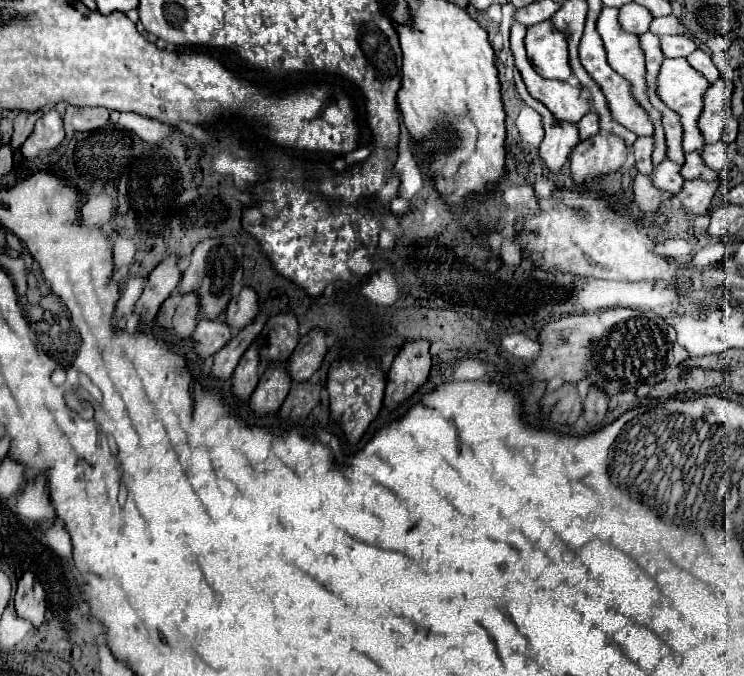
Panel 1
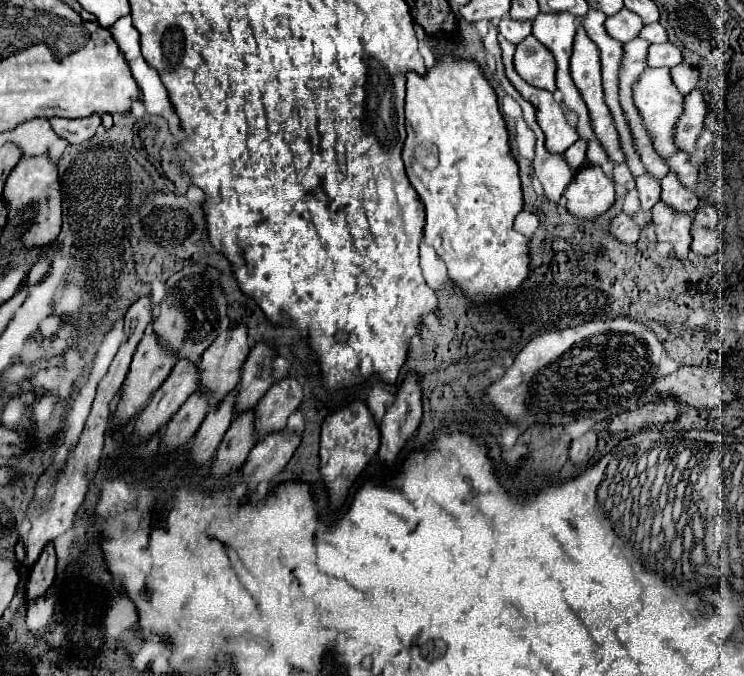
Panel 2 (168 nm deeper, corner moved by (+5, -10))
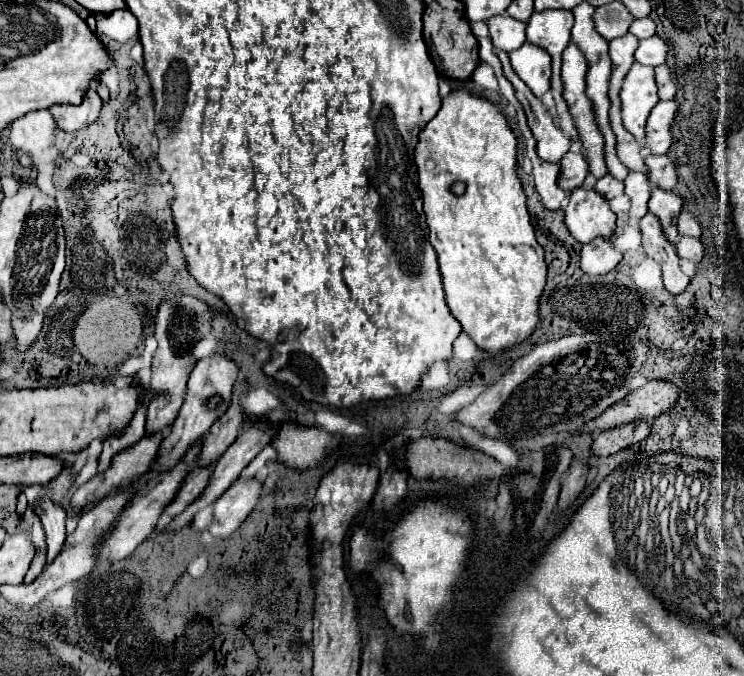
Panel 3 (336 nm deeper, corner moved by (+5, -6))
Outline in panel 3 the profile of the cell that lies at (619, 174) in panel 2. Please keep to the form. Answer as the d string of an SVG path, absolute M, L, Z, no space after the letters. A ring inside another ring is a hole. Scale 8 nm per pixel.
M607 174L607 176L603 176L601 180L597 180L595 192L603 194L603 198L611 200L611 198L623 194L623 182L621 182L621 180L615 180L615 178L611 178L611 176Z

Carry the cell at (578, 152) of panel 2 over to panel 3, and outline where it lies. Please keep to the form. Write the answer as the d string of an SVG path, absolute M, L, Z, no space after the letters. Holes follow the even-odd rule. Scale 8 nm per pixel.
M567 152L561 160L561 176L559 176L559 188L565 192L573 192L579 188L589 172L587 160L581 154Z

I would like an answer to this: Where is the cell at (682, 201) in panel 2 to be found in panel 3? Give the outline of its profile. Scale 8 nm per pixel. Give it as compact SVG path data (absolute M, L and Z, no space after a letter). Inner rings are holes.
M653 190L651 200L649 200L647 206L649 206L649 212L659 218L659 224L663 228L665 238L675 246L675 242L677 242L675 222L677 222L677 216L681 212L681 198L673 192Z

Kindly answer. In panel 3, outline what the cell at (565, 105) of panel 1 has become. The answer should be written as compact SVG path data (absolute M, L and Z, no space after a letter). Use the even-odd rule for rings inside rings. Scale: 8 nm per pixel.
M497 52L497 56L501 60L505 78L513 84L515 96L523 104L523 110L525 110L525 116L527 116L527 124L529 124L529 128L533 132L533 138L537 140L539 158L543 158L545 162L557 164L567 154L567 150L571 146L571 140L563 138L563 132L559 130L559 126L555 126L555 122L547 114L547 110L541 104L541 100L535 98L531 94L531 90L527 90L525 82L513 72L513 68L509 64L509 56L503 54L503 52Z

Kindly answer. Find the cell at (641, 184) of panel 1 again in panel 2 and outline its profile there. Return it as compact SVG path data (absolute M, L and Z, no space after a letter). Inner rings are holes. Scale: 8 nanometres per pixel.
M625 216L627 220L613 220L611 222L611 234L617 236L617 240L631 244L639 240L641 234L641 226L633 220L633 216Z

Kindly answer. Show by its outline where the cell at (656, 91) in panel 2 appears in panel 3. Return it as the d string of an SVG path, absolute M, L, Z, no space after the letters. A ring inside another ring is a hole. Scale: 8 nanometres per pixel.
M633 62L631 70L625 76L619 98L621 98L623 126L635 136L639 144L643 144L643 126L647 122L647 114L659 102L653 68L639 66L637 62Z

